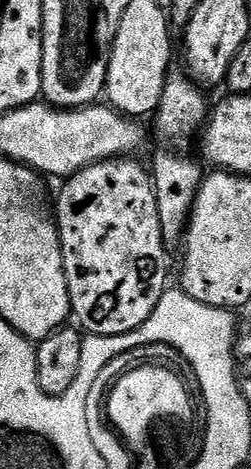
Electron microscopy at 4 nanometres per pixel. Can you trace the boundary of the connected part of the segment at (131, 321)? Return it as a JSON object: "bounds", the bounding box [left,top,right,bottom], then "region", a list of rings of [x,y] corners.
{"bounds":[56,156,168,336],"region":[[[123,156],[120,158],[110,158],[107,162],[92,164],[88,168],[81,170],[80,173],[65,179],[61,183],[62,191],[58,194],[58,202],[56,198],[56,221],[58,223],[58,235],[62,241],[64,272],[68,280],[68,292],[70,293],[70,308],[76,322],[78,318],[79,323],[77,322],[77,325],[87,335],[101,334],[102,336],[116,336],[117,334],[127,334],[136,328],[140,328],[140,324],[144,324],[144,320],[148,320],[152,316],[156,304],[160,304],[163,294],[168,289],[168,283],[166,283],[166,253],[168,253],[168,247],[162,238],[160,212],[156,208],[154,184],[147,167],[145,170],[140,163],[134,161],[138,160],[130,156]]]}

